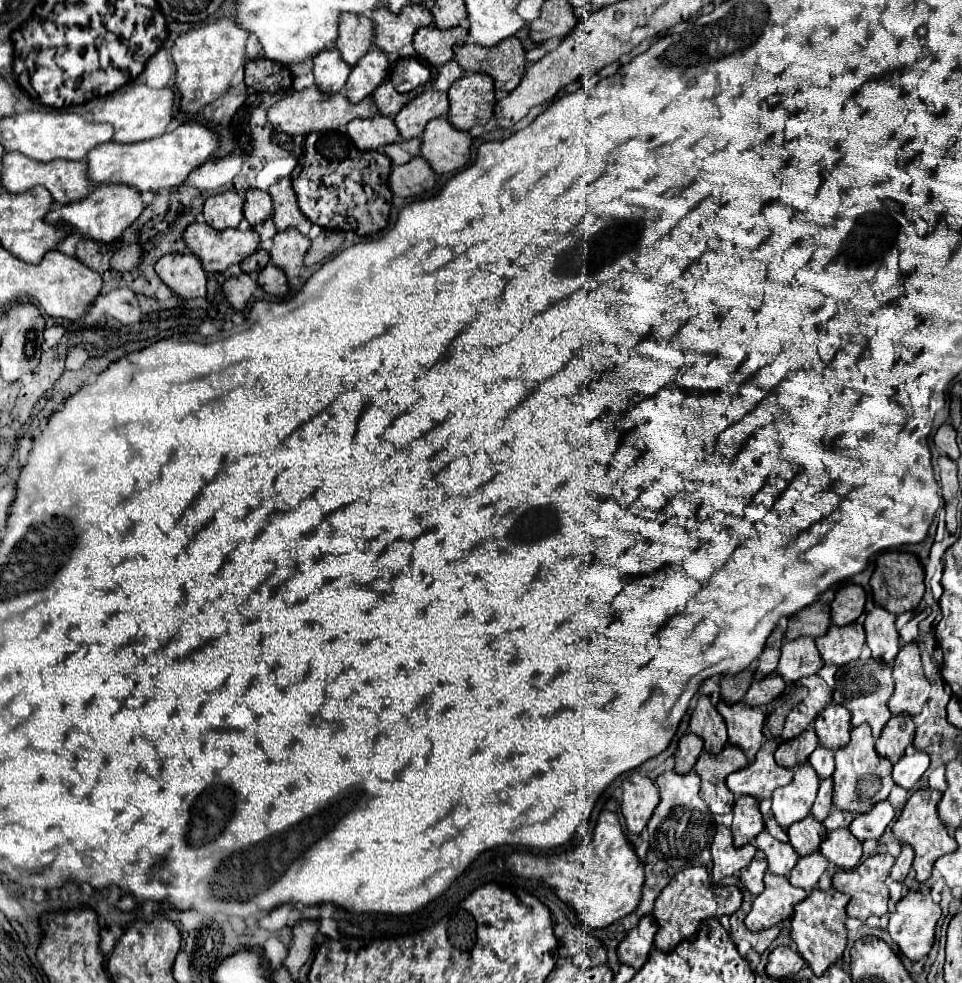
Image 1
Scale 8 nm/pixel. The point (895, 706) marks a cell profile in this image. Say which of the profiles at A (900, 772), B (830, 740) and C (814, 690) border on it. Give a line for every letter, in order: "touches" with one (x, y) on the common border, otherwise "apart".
A: apart
B: apart
C: apart

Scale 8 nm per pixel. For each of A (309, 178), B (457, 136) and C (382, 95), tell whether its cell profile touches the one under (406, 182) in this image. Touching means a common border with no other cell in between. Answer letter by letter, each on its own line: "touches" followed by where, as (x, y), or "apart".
A: touches (388, 183)
B: touches (429, 165)
C: apart

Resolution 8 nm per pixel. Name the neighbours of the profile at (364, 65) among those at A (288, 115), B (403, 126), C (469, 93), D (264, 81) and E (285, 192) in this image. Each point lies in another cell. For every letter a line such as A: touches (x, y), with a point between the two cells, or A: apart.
A: touches (351, 102)
B: apart
C: apart
D: apart
E: apart

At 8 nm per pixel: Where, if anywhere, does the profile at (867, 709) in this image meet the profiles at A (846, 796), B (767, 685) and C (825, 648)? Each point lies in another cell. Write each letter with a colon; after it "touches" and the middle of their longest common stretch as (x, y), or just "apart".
A: touches (868, 726)
B: apart
C: touches (849, 663)

